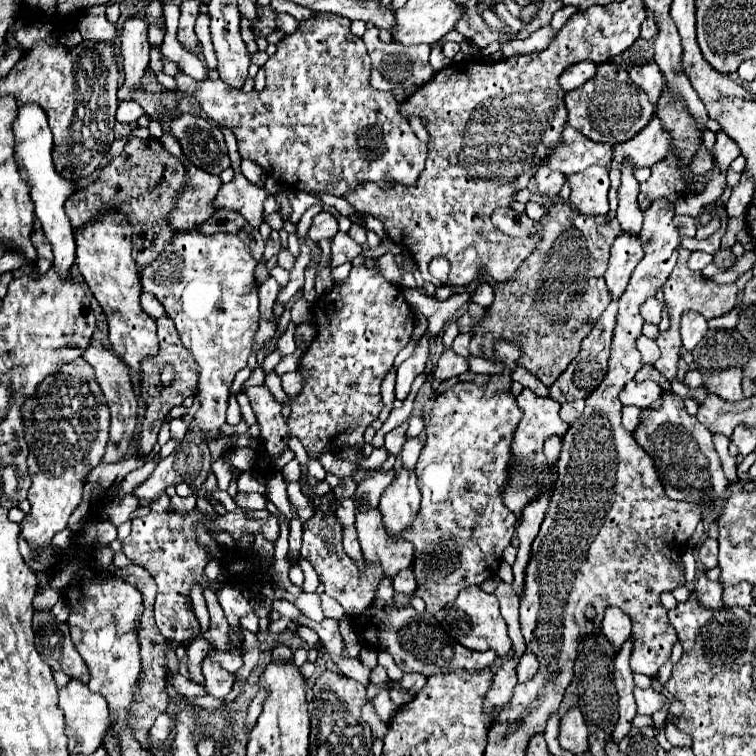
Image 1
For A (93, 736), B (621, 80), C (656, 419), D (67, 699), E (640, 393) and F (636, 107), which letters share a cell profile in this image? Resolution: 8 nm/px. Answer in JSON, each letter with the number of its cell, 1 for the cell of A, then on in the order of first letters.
{"A":1,"B":2,"C":3,"D":1,"E":4,"F":2}

